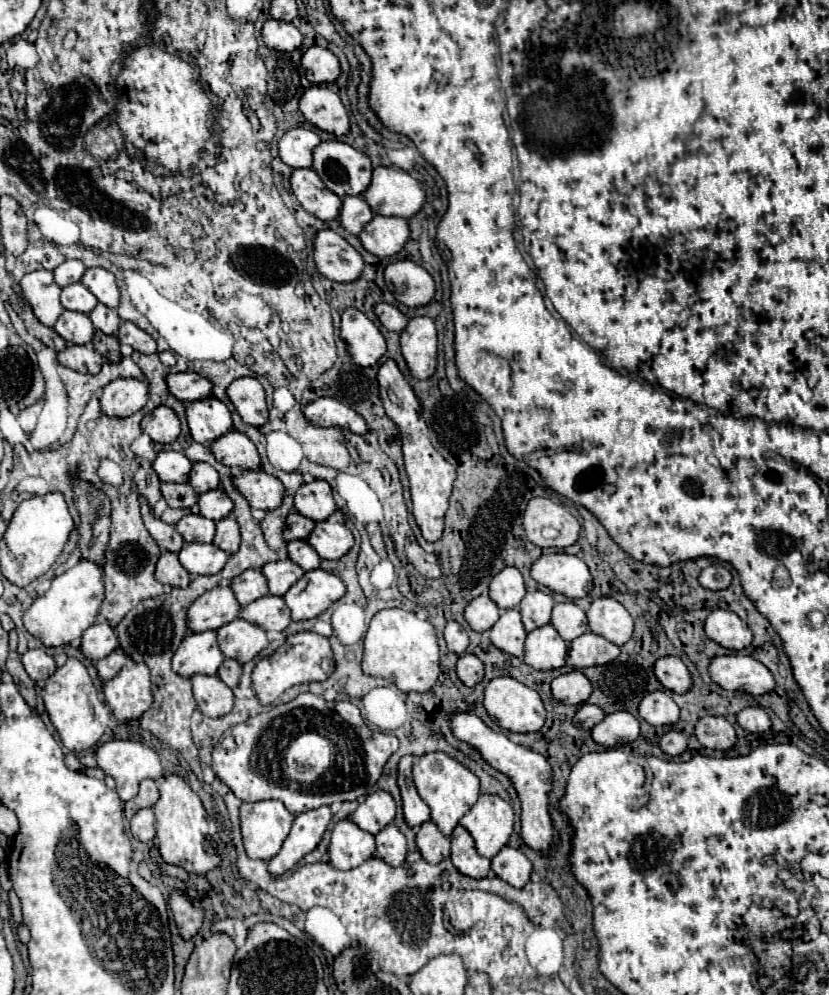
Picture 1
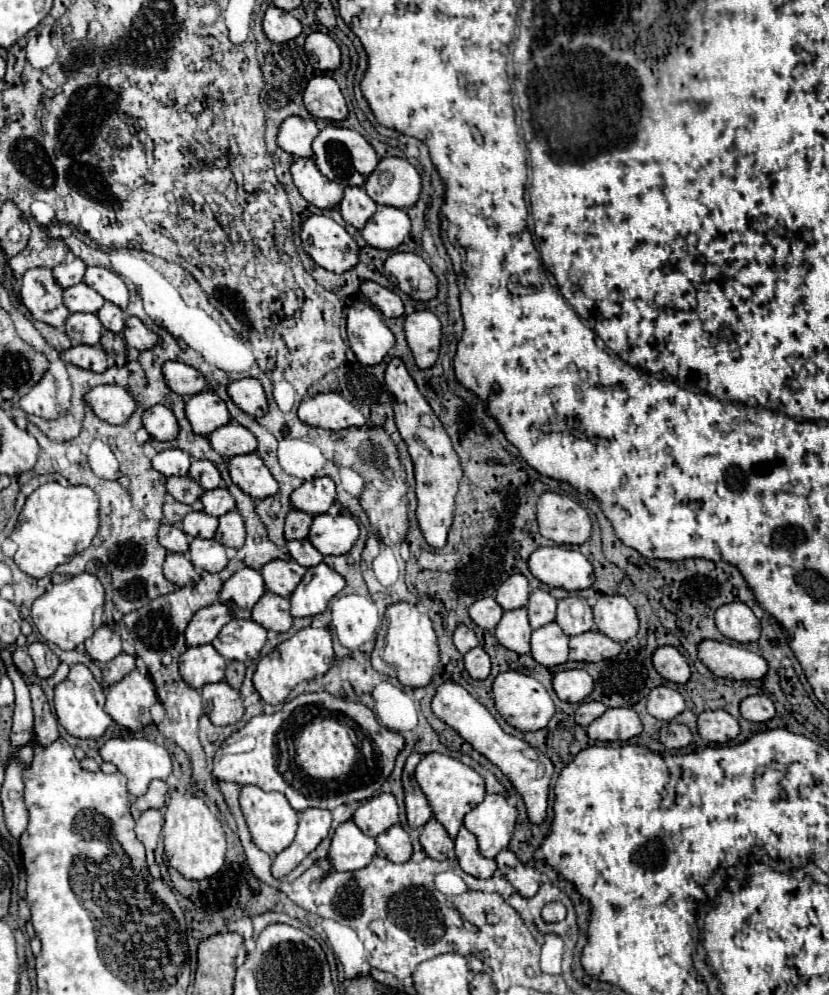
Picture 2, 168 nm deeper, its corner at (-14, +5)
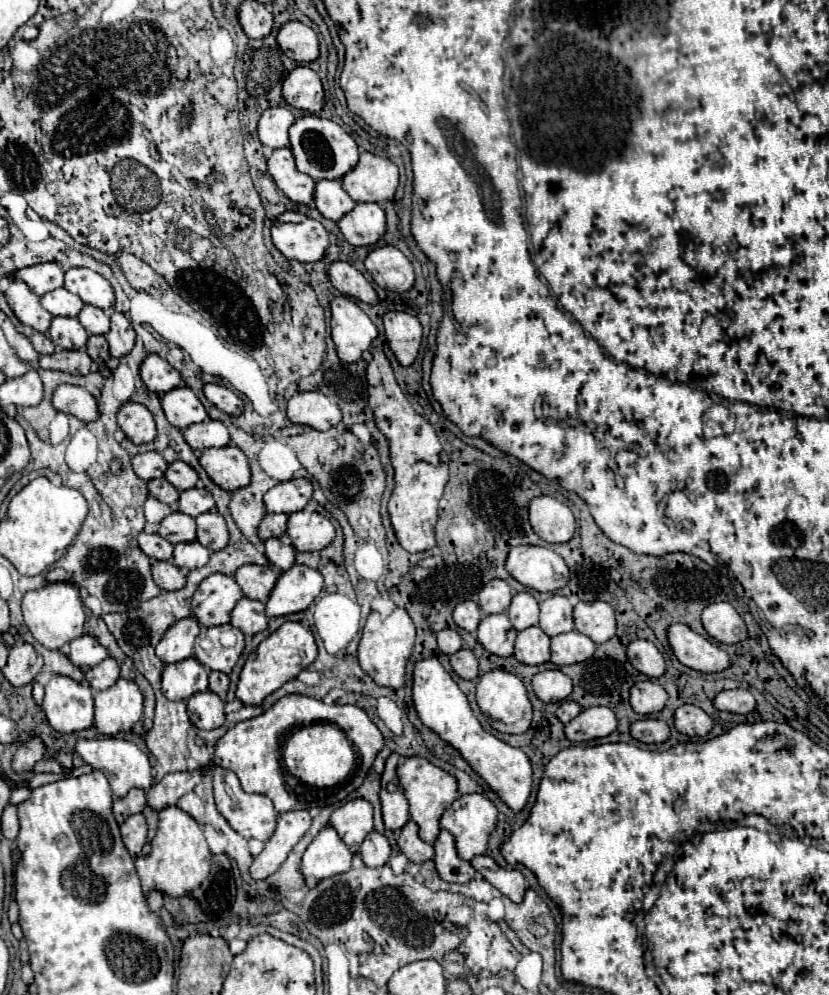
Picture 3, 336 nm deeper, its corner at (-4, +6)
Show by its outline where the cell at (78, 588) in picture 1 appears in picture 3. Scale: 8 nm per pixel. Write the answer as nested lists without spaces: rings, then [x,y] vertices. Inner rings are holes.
[[[59,582],[59,584],[45,586],[41,590],[27,592],[23,596],[23,618],[25,618],[29,632],[41,646],[45,646],[49,650],[57,650],[63,644],[71,642],[83,634],[85,606],[79,598],[79,590],[73,584]]]

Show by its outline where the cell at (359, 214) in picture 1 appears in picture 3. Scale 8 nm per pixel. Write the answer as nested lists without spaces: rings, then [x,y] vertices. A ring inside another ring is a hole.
[[[317,180],[313,200],[315,200],[317,210],[325,218],[335,220],[335,222],[347,212],[351,212],[355,206],[355,200],[343,190],[339,180]]]

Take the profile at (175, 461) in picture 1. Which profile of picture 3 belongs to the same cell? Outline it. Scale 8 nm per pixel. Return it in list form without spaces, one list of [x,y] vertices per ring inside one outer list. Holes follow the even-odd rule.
[[[143,452],[143,454],[135,454],[131,458],[133,470],[139,478],[143,480],[153,480],[153,478],[163,478],[165,470],[167,470],[167,462],[163,460],[161,454],[157,452]]]

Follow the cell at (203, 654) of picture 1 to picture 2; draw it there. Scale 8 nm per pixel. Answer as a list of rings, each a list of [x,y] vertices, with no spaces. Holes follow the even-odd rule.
[[[209,645],[187,647],[179,657],[179,673],[191,687],[203,687],[205,683],[215,683],[225,677],[227,661],[219,651]]]

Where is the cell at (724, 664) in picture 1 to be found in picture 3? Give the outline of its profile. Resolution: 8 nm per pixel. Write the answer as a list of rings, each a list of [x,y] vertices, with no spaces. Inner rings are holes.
[[[671,624],[667,640],[675,658],[699,672],[721,672],[729,666],[729,656],[711,640],[699,636],[685,624]]]

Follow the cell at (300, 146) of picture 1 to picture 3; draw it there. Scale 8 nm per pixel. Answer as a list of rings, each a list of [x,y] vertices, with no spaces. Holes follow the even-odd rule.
[[[267,108],[257,124],[259,140],[269,148],[289,146],[287,130],[295,122],[295,116],[287,108]]]

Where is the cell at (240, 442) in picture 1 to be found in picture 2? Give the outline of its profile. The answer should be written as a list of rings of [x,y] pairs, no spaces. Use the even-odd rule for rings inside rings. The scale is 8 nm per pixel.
[[[233,423],[215,429],[209,435],[209,441],[213,449],[227,459],[235,455],[249,455],[249,453],[255,453],[257,449],[255,435],[249,429],[245,429],[243,425],[233,425]]]

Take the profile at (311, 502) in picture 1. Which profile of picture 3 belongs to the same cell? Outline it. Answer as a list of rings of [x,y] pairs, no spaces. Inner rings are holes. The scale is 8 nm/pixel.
[[[305,478],[279,482],[269,492],[265,492],[265,510],[283,514],[299,512],[311,500],[311,494],[313,494],[311,482]]]

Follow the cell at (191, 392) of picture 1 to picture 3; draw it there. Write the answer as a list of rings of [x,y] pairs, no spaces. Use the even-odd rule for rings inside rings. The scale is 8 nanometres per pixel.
[[[157,354],[145,356],[145,360],[141,362],[141,368],[139,368],[139,374],[141,374],[143,384],[155,394],[165,394],[181,382],[179,372]]]

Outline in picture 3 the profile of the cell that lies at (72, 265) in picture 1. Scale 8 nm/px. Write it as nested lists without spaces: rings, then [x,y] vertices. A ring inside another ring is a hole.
[[[45,262],[45,264],[33,264],[29,268],[19,268],[19,270],[13,270],[7,278],[25,282],[31,288],[31,292],[35,292],[37,296],[43,296],[63,286],[63,270],[59,268],[57,262]]]

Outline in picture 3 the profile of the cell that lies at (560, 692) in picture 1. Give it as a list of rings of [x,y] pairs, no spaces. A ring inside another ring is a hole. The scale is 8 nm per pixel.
[[[543,670],[531,680],[533,692],[541,702],[561,702],[571,694],[571,678],[561,670]]]

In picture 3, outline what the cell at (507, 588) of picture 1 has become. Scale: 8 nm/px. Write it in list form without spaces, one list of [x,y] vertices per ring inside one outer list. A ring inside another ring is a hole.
[[[491,580],[479,592],[479,608],[483,614],[505,612],[511,602],[511,588],[505,580]]]

